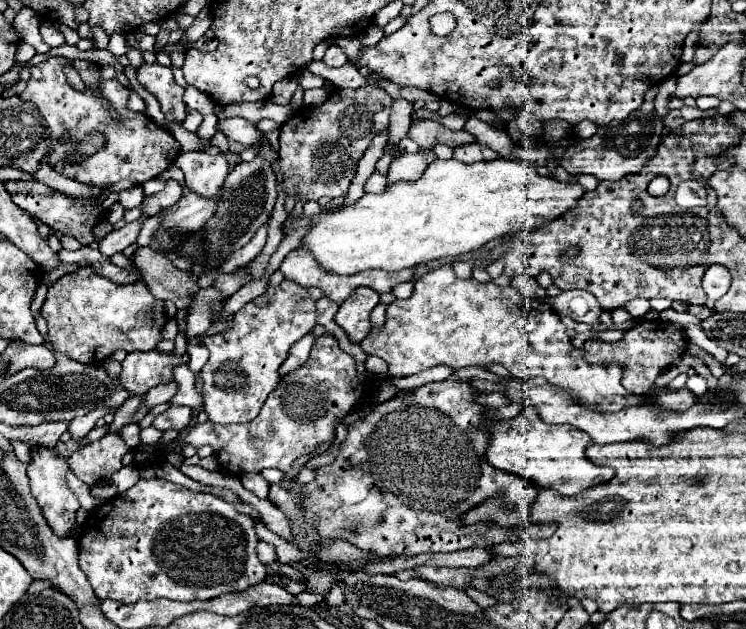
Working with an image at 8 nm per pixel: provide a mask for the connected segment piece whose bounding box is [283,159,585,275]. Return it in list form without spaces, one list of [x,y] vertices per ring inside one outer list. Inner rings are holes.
[[[435,159],[417,181],[391,183],[383,193],[365,193],[353,205],[331,207],[313,217],[289,217],[283,223],[283,231],[291,233],[295,229],[307,227],[307,233],[301,241],[301,249],[311,251],[315,261],[333,275],[355,275],[367,269],[399,271],[439,257],[465,255],[469,251],[479,249],[495,237],[505,237],[515,231],[531,231],[539,227],[545,219],[557,219],[567,209],[575,207],[577,199],[583,193],[585,189],[579,183],[559,183],[557,179],[551,179],[547,175],[539,175],[535,167],[529,167],[519,161],[495,159],[489,163],[481,161],[475,165],[463,165],[457,159]]]

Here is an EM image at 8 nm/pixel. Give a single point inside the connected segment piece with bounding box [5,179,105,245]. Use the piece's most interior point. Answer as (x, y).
(76, 217)

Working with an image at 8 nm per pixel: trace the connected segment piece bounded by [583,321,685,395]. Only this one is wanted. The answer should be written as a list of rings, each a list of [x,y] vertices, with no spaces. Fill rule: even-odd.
[[[639,321],[631,331],[627,331],[627,335],[613,343],[613,345],[603,345],[601,341],[585,341],[583,345],[585,349],[585,361],[589,363],[621,363],[623,367],[623,377],[621,377],[621,385],[635,393],[647,393],[655,379],[659,377],[659,373],[669,367],[673,361],[677,361],[683,353],[685,353],[685,343],[683,343],[683,329],[681,325],[673,325],[673,323],[665,323],[665,321]],[[631,335],[631,339],[629,339]],[[669,337],[669,339],[665,339]]]

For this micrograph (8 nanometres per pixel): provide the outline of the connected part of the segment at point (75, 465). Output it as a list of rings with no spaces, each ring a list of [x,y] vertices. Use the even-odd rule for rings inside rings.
[[[105,435],[75,451],[67,461],[71,471],[87,485],[105,481],[113,471],[121,469],[121,459],[129,451],[119,435]]]

